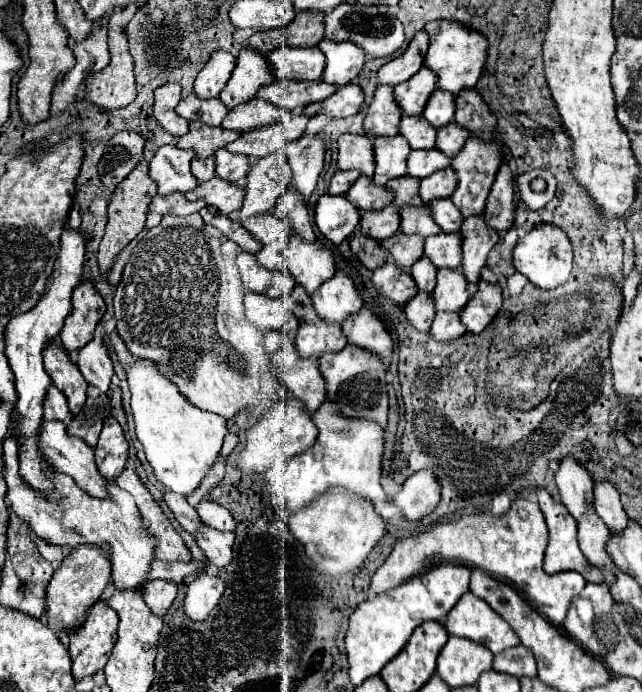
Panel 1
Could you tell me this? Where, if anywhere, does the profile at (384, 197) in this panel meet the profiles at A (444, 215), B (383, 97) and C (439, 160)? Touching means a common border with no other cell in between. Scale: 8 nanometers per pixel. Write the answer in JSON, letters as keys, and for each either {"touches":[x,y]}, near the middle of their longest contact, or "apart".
{"A":"apart","B":"apart","C":"apart"}

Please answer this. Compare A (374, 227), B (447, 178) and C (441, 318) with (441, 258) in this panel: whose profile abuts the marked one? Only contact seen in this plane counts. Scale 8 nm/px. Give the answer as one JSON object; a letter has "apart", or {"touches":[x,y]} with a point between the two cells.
{"A":"apart","B":"apart","C":"apart"}

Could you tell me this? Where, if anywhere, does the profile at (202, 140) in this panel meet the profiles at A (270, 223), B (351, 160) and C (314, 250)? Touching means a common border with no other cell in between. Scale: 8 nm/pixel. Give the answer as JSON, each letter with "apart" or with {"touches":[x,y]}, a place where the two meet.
{"A":"apart","B":"apart","C":"apart"}

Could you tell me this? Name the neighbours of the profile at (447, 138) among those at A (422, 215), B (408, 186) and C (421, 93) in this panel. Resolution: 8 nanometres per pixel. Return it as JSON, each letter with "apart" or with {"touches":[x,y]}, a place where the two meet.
{"A":"apart","B":"apart","C":"apart"}

